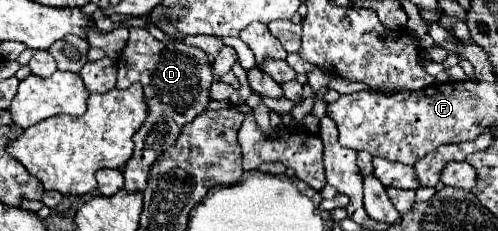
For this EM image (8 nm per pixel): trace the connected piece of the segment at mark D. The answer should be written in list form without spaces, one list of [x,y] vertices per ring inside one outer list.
[[[130,28],[130,38],[122,50],[124,62],[118,62],[118,88],[126,88],[134,82],[144,86],[148,118],[142,128],[134,134],[134,154],[124,170],[124,188],[126,190],[144,190],[146,176],[150,166],[158,156],[164,154],[170,146],[174,146],[182,126],[190,124],[200,112],[210,104],[210,84],[214,82],[214,74],[210,72],[208,54],[200,48],[178,44],[158,42],[146,28]]]

